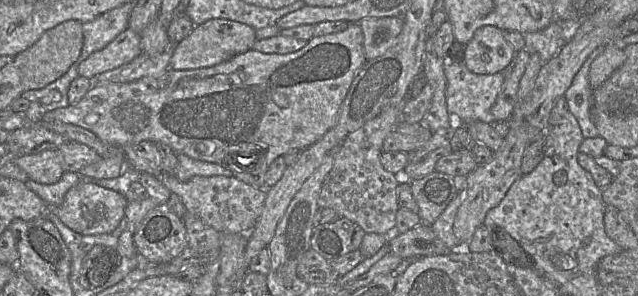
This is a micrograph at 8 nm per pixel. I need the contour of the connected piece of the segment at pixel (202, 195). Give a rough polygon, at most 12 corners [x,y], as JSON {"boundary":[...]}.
{"boundary":[[234,176],[159,179],[222,233],[249,233],[266,199]]}

